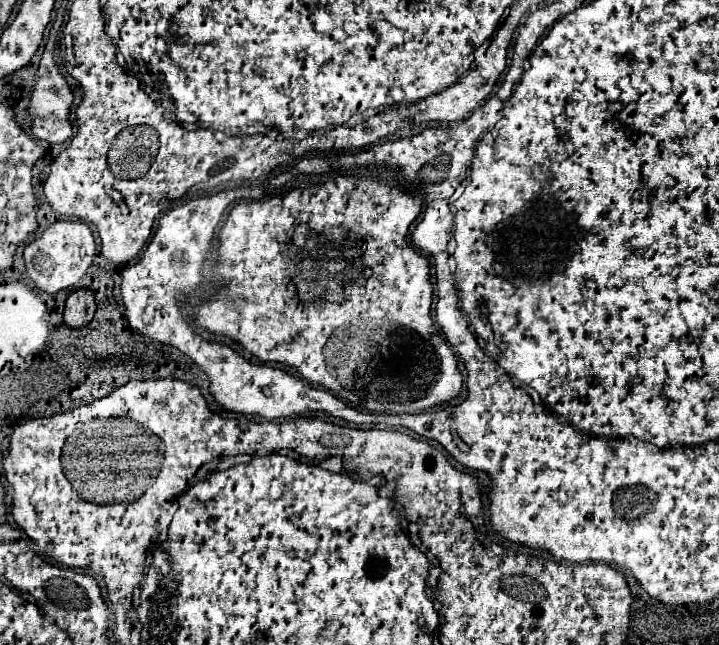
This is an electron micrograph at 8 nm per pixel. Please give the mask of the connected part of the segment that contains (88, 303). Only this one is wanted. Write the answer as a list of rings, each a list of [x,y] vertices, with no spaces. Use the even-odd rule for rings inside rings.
[[[79,288],[65,300],[65,324],[69,328],[83,328],[91,322],[95,314],[95,298],[87,288]]]

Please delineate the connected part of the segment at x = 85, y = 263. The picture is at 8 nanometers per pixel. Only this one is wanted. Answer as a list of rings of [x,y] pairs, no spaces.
[[[59,220],[59,222],[51,224],[49,228],[43,230],[43,234],[39,238],[29,242],[23,250],[27,274],[47,294],[55,294],[63,288],[77,286],[81,276],[91,266],[93,256],[95,256],[95,238],[91,234],[91,228],[81,220],[77,220],[77,222]]]

